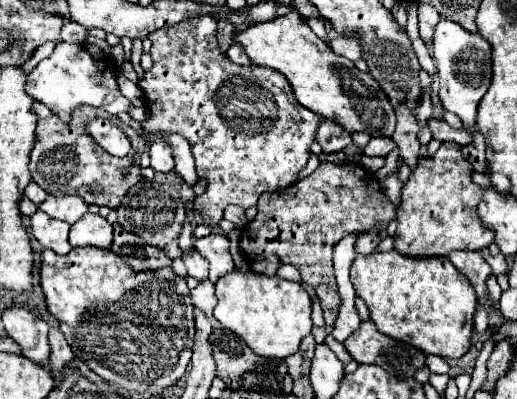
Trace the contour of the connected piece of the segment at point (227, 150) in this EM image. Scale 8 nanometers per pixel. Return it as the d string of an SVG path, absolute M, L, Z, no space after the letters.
M213 16L191 18L191 22L167 26L163 30L153 32L149 38L153 42L153 68L147 70L143 80L139 82L145 94L149 118L141 122L141 128L151 134L155 130L167 134L175 132L189 142L197 166L197 176L207 180L205 194L193 200L193 206L199 216L209 226L215 226L223 218L223 208L227 204L237 204L241 208L257 204L263 192L263 186L257 186L257 182L267 182L271 190L291 186L311 156L309 148L315 140L321 116L313 114L311 110L305 110L295 100L287 78L277 70L265 66L233 64L227 54L219 50L217 20Z

